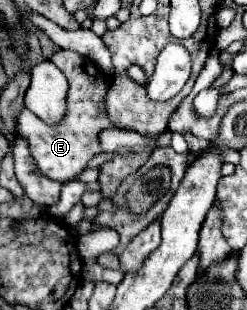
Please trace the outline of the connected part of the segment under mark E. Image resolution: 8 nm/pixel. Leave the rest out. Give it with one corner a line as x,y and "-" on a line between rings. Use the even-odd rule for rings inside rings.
58,50
52,56
52,62
66,74
70,90
66,98
66,118
58,122
58,126
50,126
42,122
38,116
34,116
30,110
22,108
16,114
16,136
24,138
28,142
28,150
38,166
38,170
52,180
66,182
80,174
88,160
100,152
98,146
98,132
102,128
112,128
112,122
108,116
104,116
98,110
98,100
106,96
108,80
104,74
98,74
98,68
92,64
82,64
82,56
72,50

